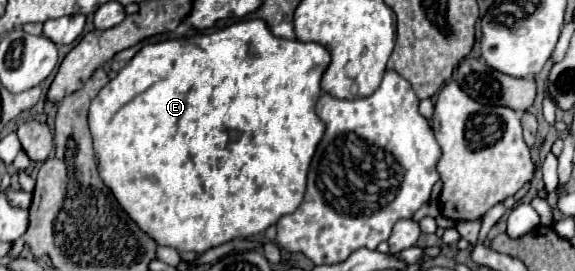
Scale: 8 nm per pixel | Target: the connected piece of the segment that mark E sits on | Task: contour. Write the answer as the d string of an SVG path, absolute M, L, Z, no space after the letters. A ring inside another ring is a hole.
M257 18L237 22L229 28L215 30L211 34L195 34L191 38L145 44L91 102L89 128L93 136L93 148L97 154L99 176L105 182L105 186L113 192L121 208L129 214L129 218L143 232L147 232L159 246L171 246L179 252L203 254L233 238L247 238L259 234L267 226L275 224L281 216L293 214L303 200L307 170L315 154L315 148L325 132L325 124L315 114L315 104L321 94L321 78L329 64L331 56L321 44L277 38L271 34L271 28Z

